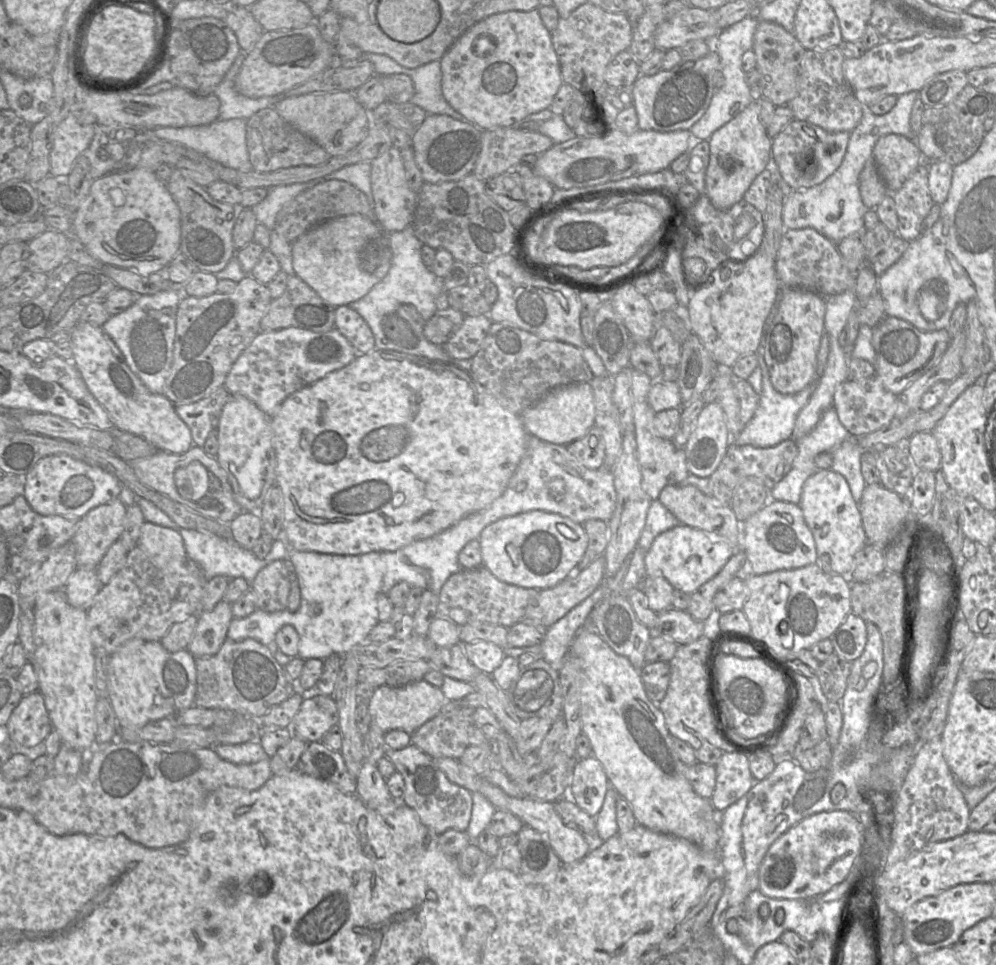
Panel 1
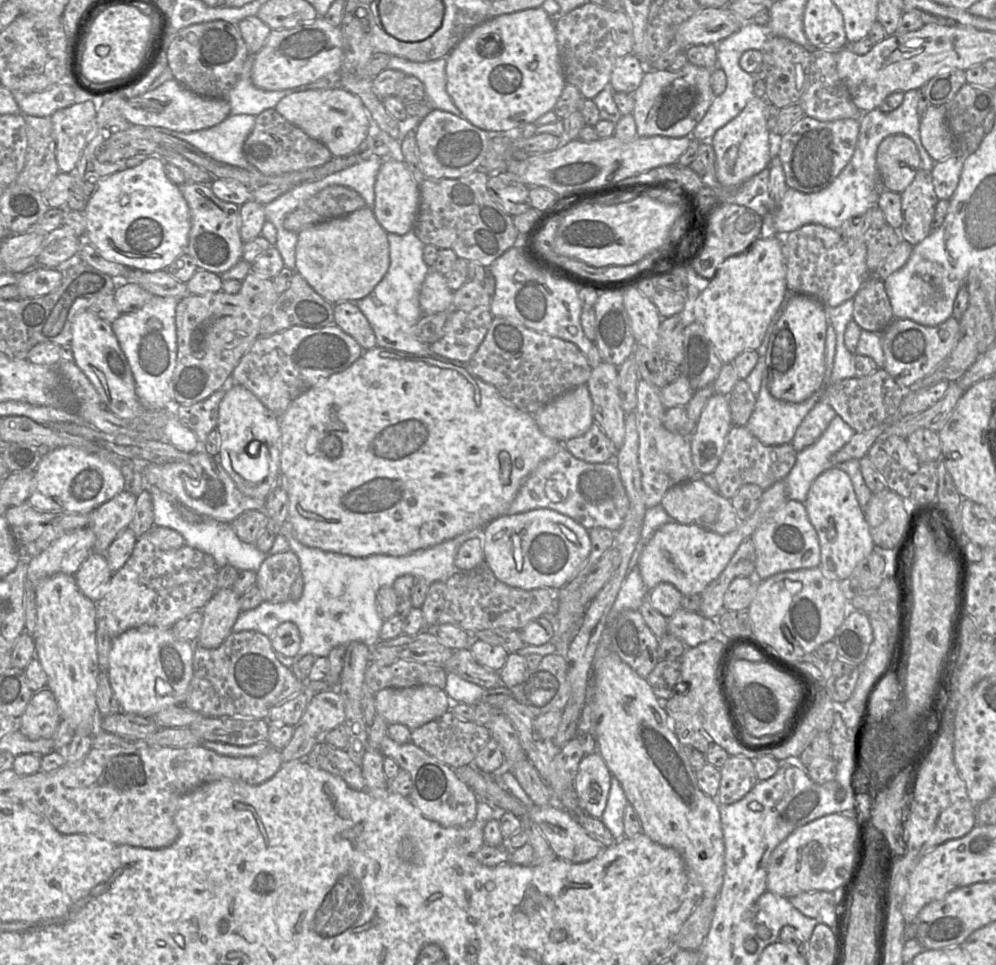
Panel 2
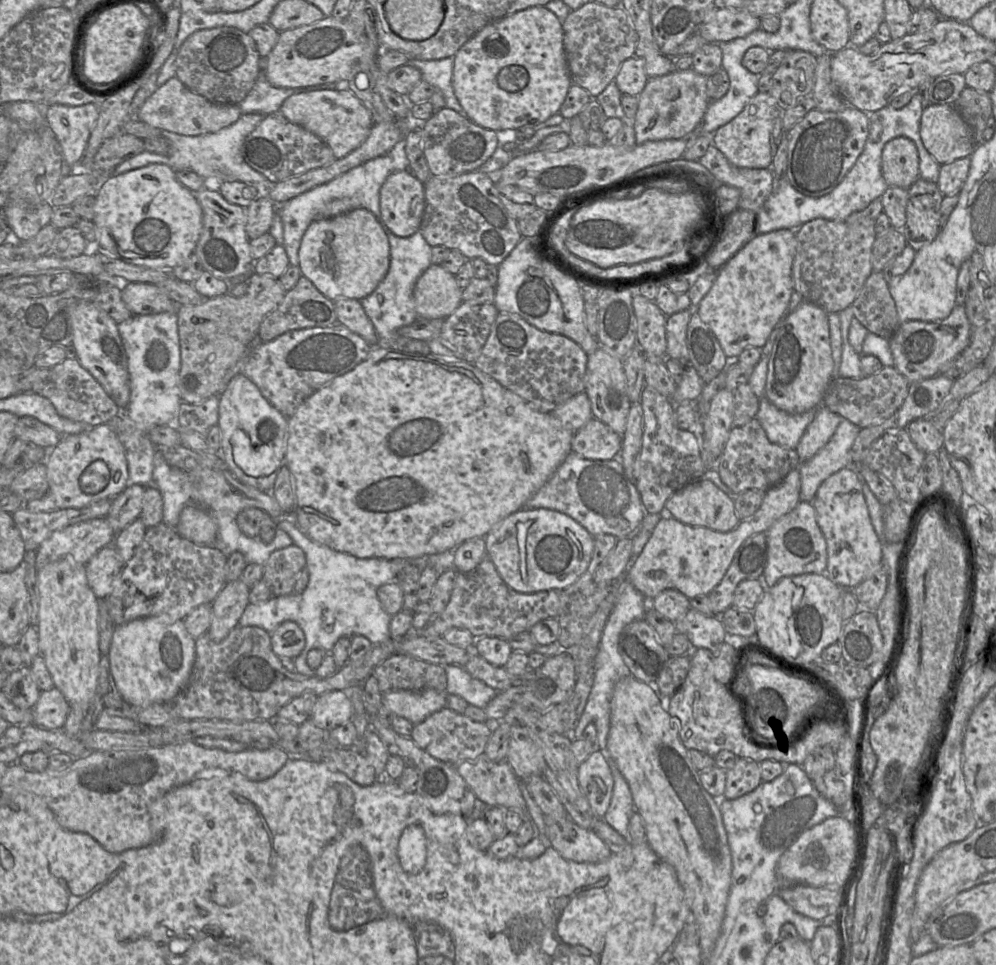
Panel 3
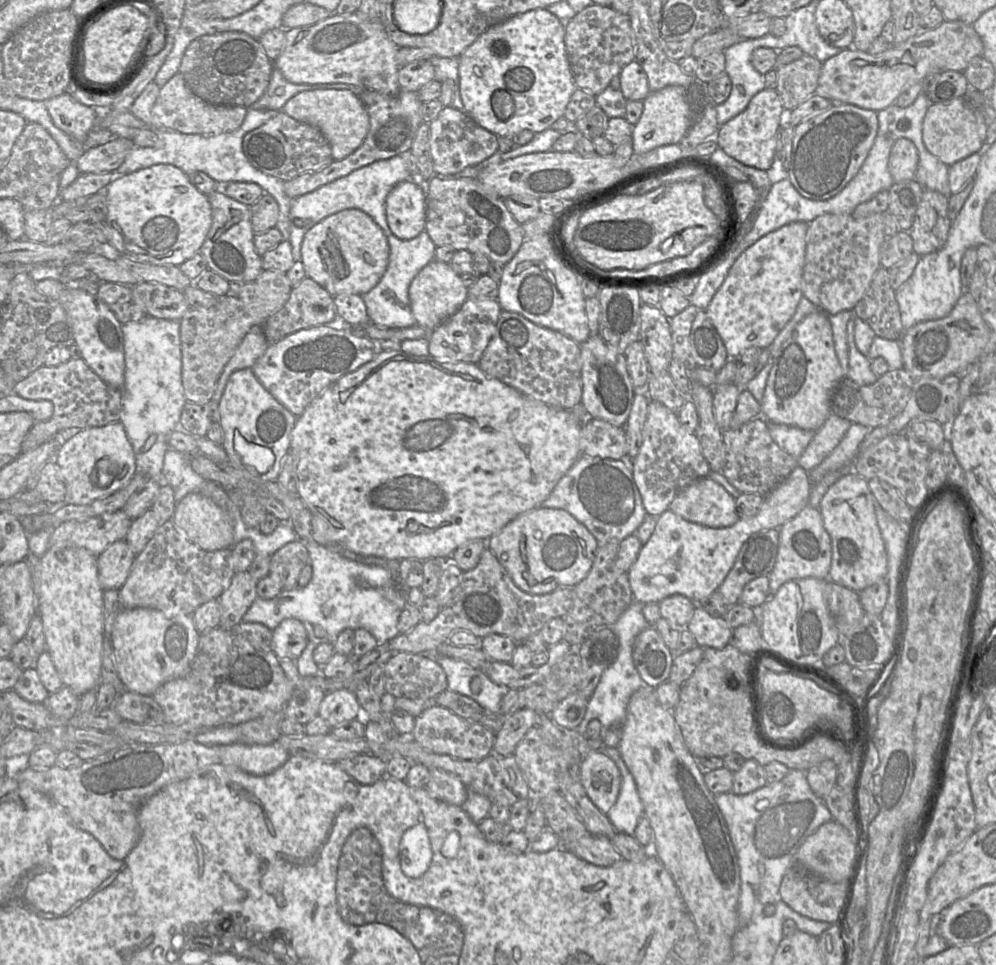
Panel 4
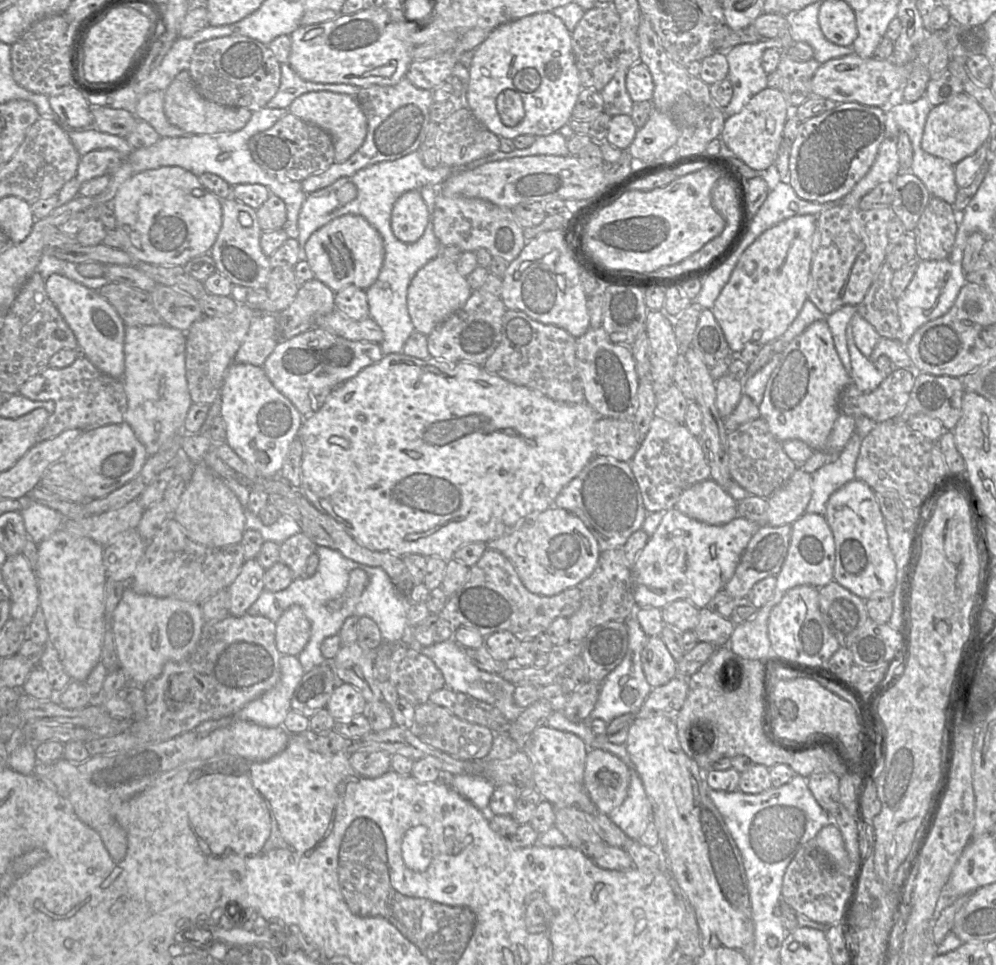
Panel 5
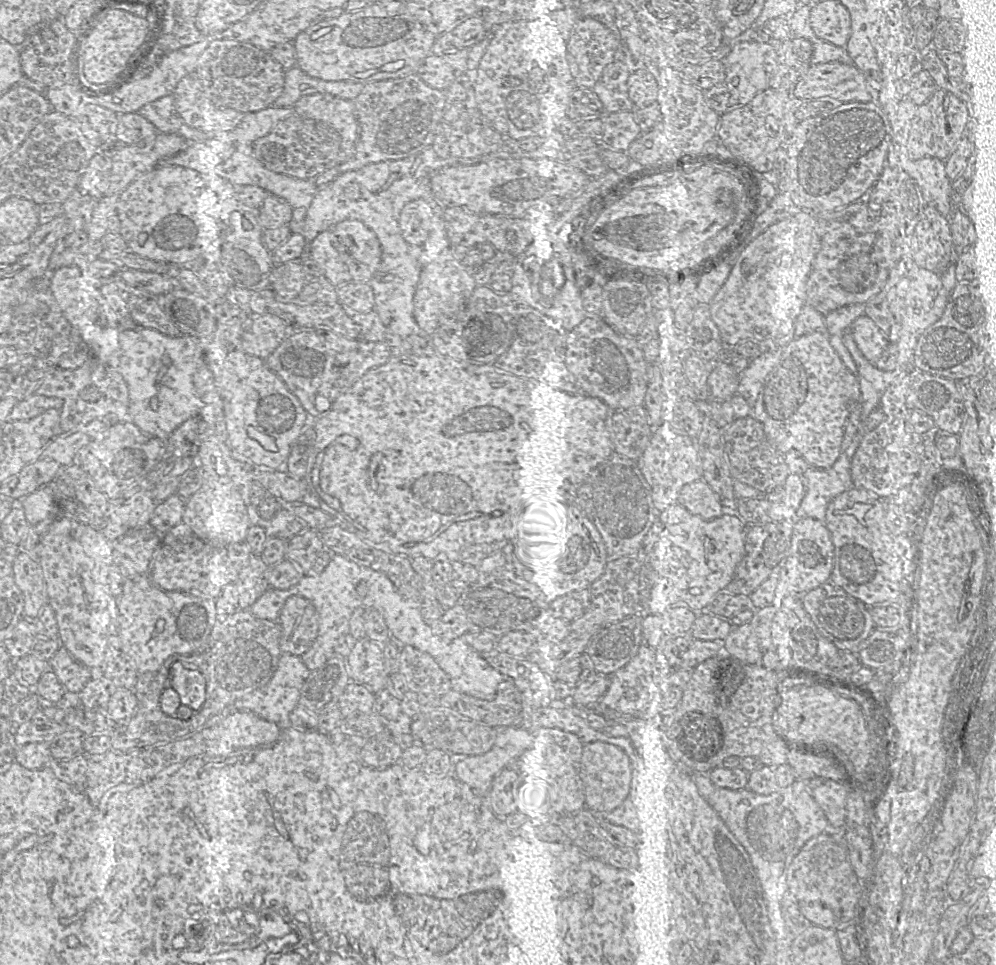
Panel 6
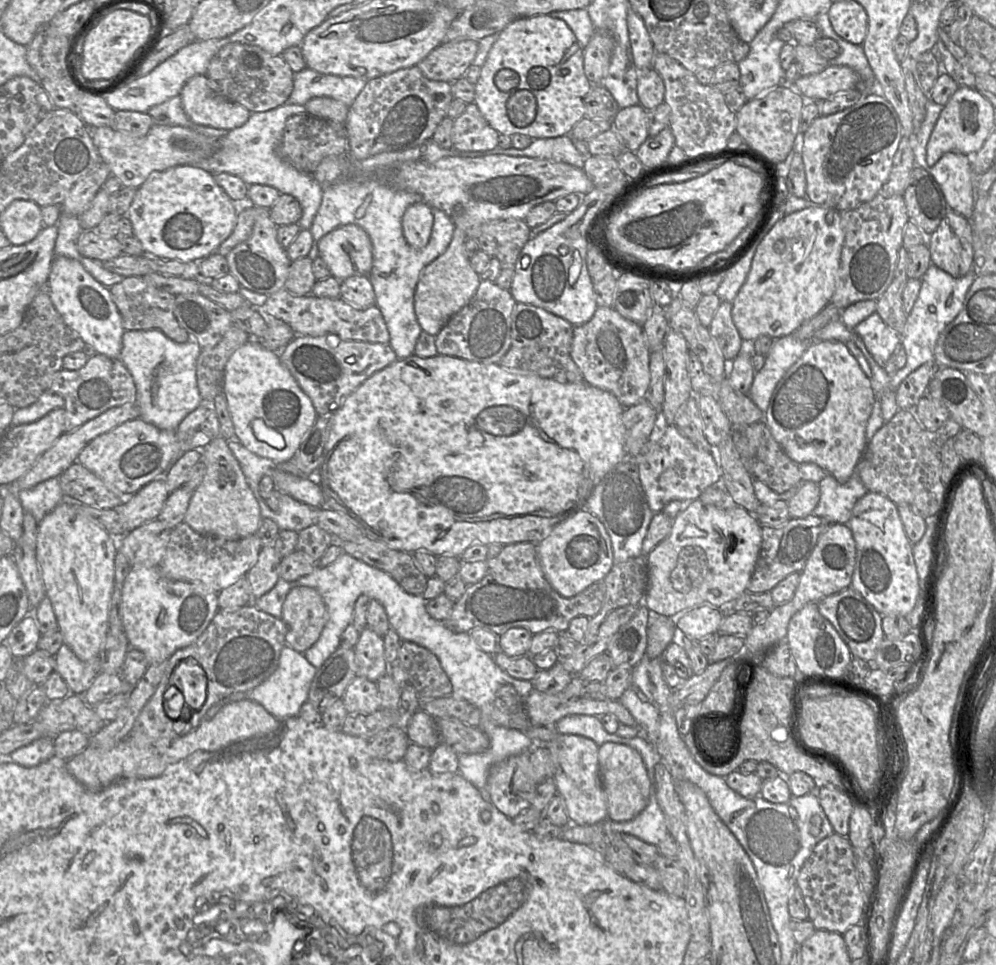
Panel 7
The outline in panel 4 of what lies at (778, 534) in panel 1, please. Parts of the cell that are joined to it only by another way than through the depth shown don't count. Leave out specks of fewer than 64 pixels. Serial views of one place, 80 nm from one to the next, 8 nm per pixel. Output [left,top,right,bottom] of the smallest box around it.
[768,505,832,597]

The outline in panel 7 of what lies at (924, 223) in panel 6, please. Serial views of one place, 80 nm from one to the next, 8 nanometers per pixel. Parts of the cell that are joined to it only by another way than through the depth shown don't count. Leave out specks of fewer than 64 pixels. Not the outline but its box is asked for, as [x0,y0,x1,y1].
[926,206,973,278]

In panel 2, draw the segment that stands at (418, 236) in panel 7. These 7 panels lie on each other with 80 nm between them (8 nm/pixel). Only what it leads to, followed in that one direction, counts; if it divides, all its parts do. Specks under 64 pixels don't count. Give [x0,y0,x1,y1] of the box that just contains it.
[372,159,420,235]

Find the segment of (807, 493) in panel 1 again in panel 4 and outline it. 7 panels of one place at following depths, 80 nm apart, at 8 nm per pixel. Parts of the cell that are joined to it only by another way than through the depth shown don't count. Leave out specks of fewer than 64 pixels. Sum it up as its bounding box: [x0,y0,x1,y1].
[818,472,887,592]

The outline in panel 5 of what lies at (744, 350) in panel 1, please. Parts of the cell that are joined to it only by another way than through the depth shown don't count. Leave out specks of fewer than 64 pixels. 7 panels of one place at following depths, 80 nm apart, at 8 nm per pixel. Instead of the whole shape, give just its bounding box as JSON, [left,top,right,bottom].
[711,215,817,355]

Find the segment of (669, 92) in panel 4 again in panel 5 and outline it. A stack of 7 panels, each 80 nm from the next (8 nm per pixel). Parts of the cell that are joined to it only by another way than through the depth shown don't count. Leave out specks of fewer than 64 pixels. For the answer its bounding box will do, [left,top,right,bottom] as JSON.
[628,108,679,163]

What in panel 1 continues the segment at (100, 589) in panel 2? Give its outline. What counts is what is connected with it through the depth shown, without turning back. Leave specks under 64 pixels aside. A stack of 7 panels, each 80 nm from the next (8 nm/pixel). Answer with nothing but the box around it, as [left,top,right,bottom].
[63,568,102,611]

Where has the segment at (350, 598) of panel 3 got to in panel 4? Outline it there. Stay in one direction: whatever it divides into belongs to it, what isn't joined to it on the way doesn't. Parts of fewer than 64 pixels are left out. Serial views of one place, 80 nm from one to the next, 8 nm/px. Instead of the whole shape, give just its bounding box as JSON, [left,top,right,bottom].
[243,539,401,677]

